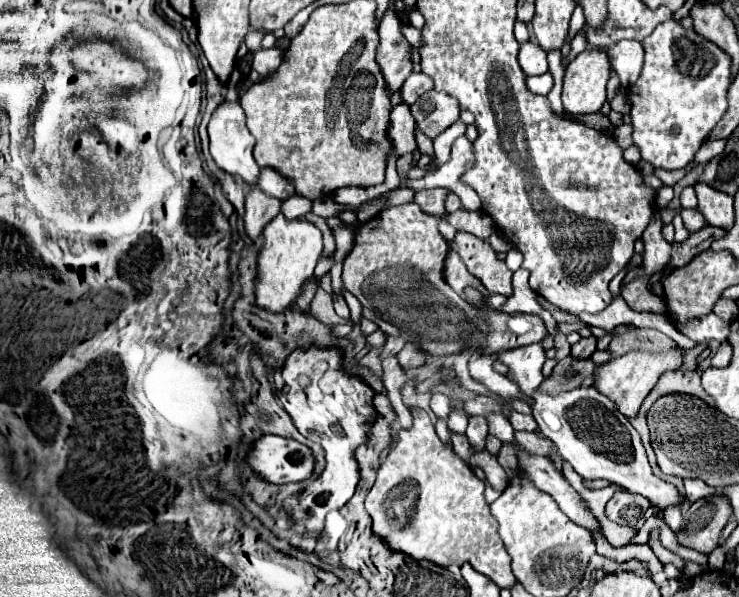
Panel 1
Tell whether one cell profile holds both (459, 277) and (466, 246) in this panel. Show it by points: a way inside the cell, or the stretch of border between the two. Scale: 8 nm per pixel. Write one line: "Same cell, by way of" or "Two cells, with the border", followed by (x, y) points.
Two cells, with the border (449, 250), (456, 251), (460, 255), (460, 259), (464, 261), (468, 272), (484, 284), (489, 294)

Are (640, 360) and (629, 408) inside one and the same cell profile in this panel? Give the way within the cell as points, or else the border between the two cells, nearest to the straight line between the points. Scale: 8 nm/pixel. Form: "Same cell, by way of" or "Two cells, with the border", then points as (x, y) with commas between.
Same cell, by way of (633, 384)

